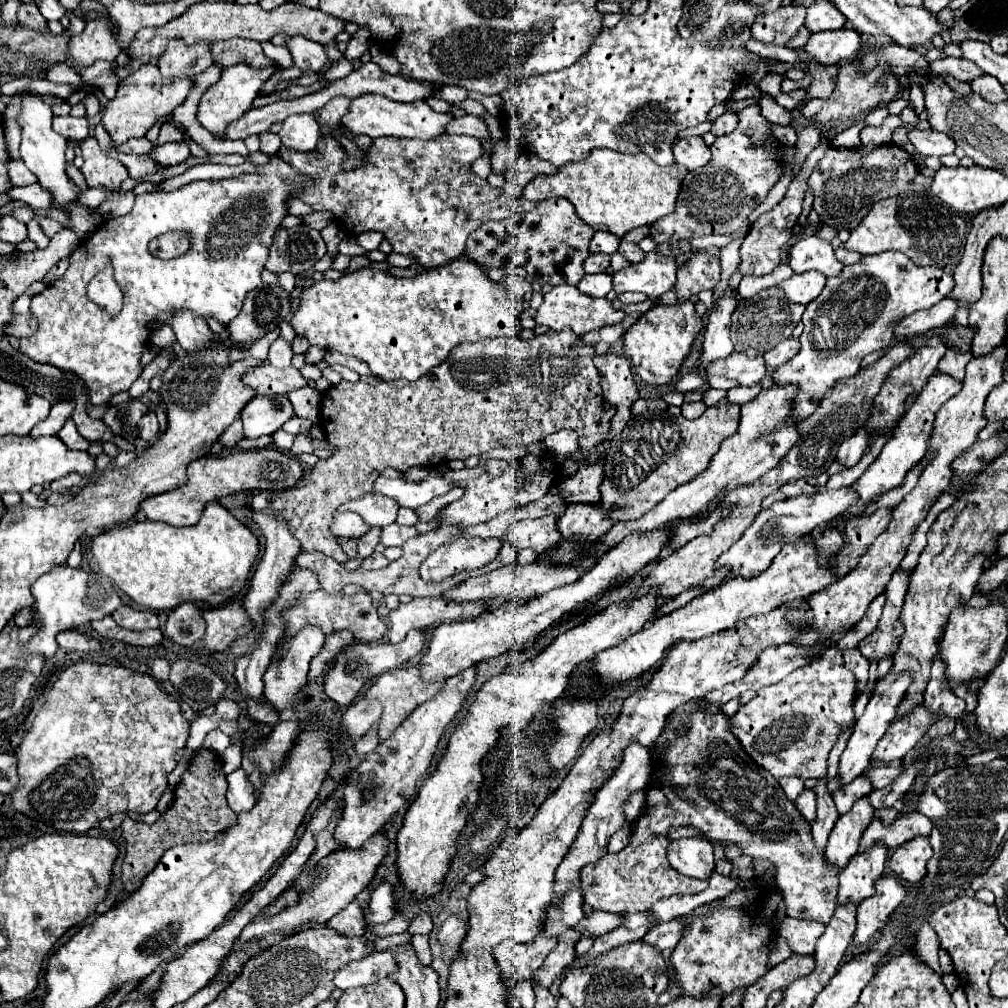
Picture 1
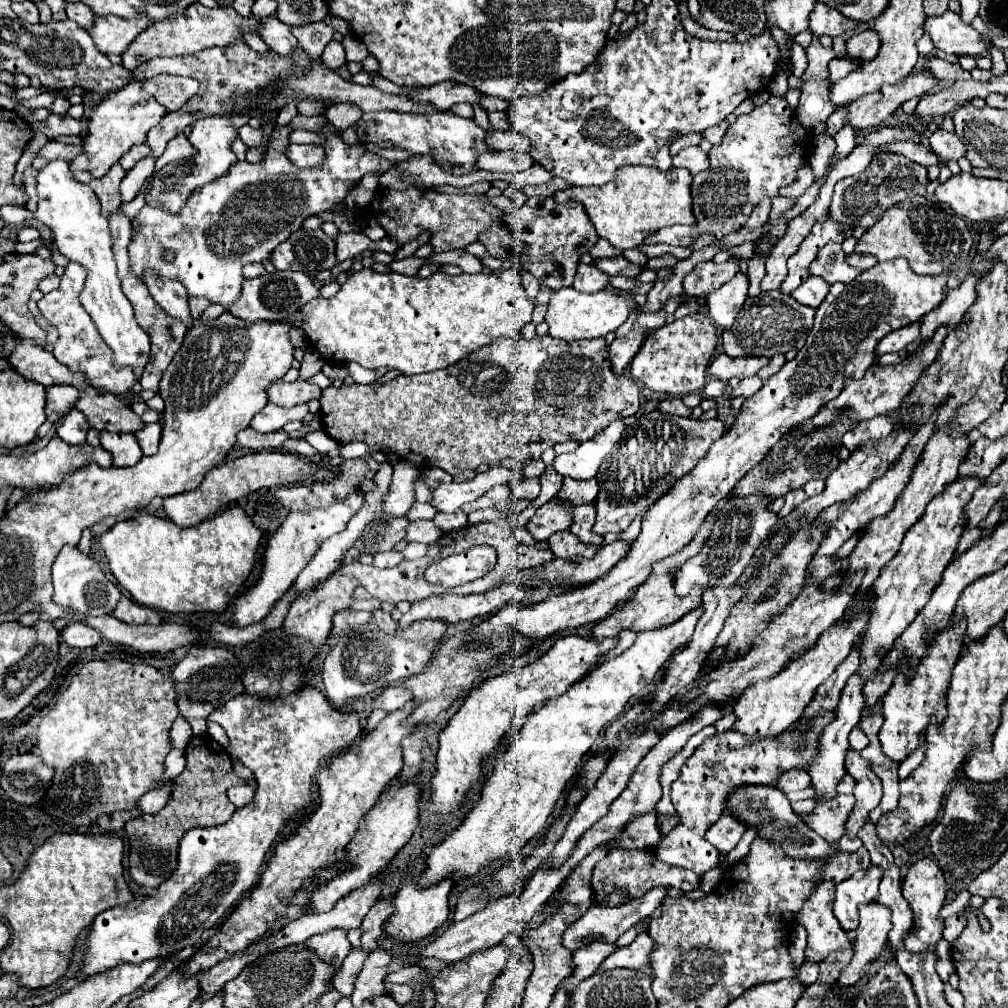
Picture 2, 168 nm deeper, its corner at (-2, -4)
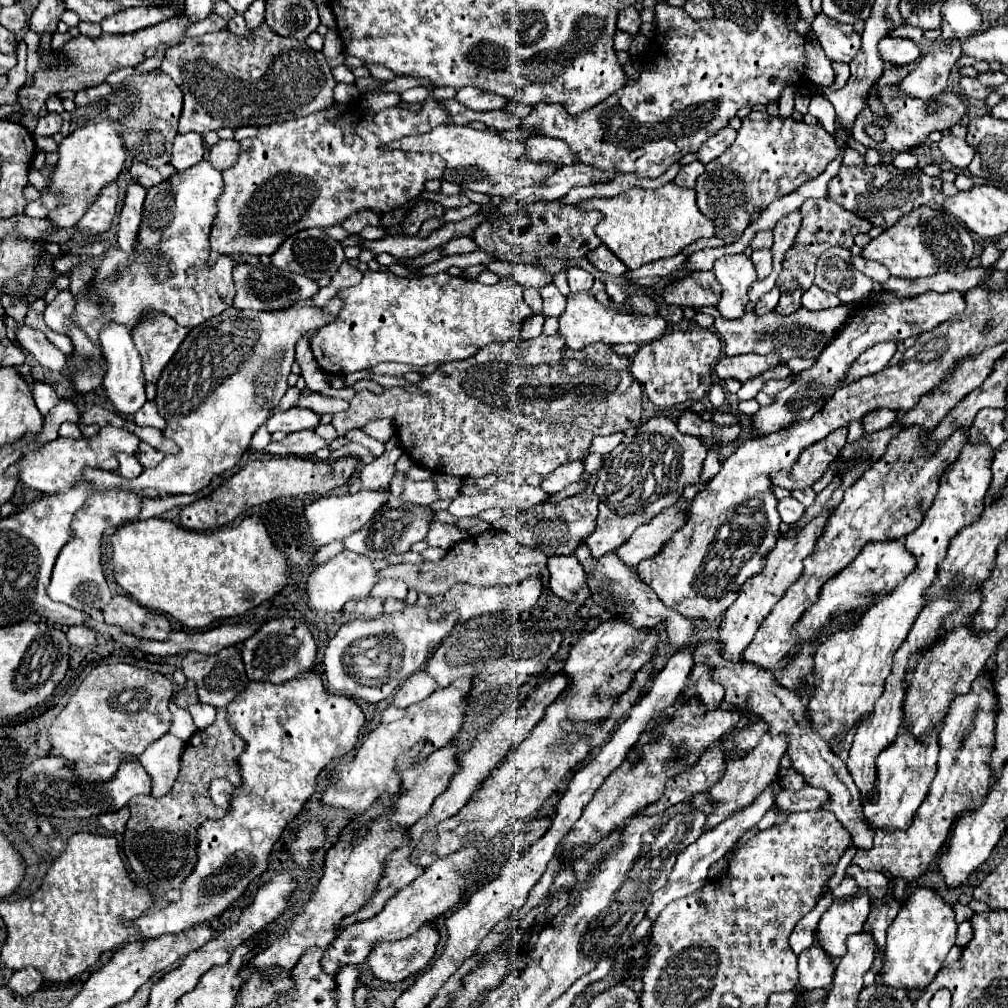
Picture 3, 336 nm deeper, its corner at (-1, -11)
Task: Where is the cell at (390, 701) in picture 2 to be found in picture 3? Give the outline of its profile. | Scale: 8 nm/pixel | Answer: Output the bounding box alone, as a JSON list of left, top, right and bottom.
[392,671,438,707]

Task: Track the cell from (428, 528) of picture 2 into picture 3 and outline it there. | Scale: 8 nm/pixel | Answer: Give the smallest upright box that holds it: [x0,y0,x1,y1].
[426,521,468,549]

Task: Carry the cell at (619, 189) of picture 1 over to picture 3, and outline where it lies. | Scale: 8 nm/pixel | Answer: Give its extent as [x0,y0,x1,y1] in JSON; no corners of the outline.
[578,183,716,271]

